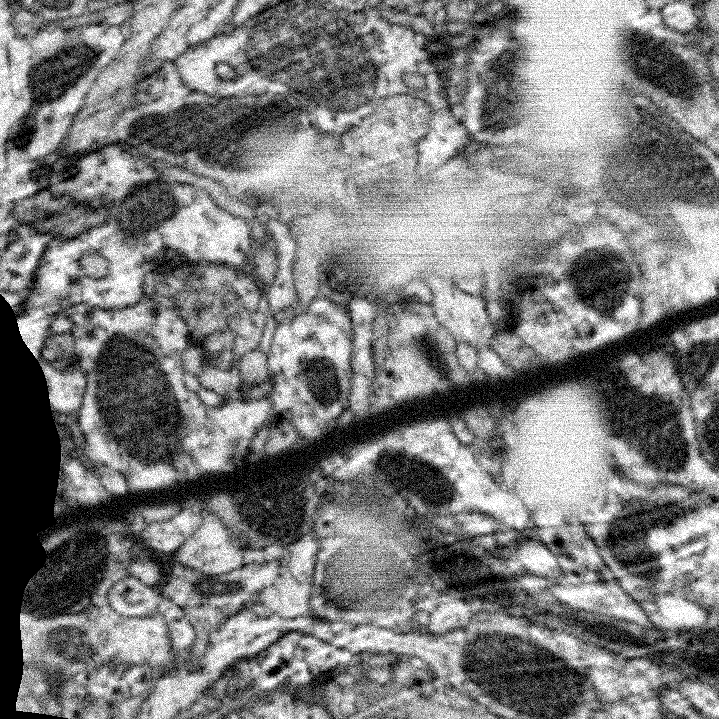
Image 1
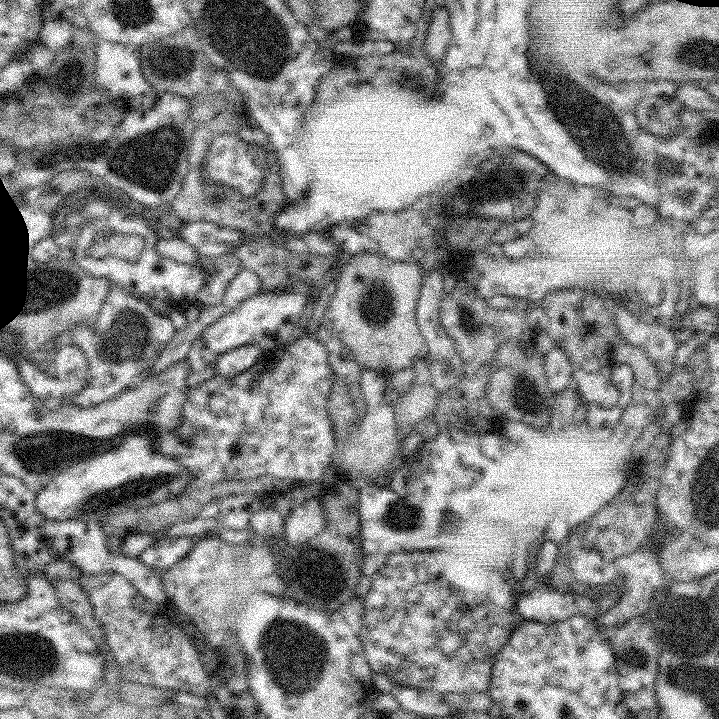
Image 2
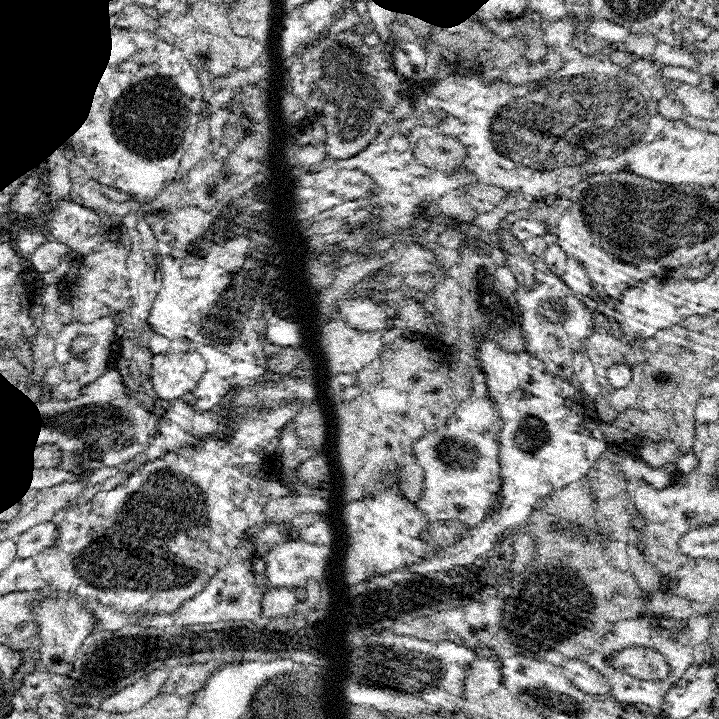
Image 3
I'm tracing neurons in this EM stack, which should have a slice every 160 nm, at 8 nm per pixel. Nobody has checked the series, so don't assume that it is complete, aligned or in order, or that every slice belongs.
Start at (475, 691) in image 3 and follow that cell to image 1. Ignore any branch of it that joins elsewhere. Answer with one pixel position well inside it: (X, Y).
(302, 557)

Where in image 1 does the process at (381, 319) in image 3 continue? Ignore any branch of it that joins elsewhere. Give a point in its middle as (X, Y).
(469, 278)

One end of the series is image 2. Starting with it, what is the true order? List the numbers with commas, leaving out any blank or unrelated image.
2, 1, 3

